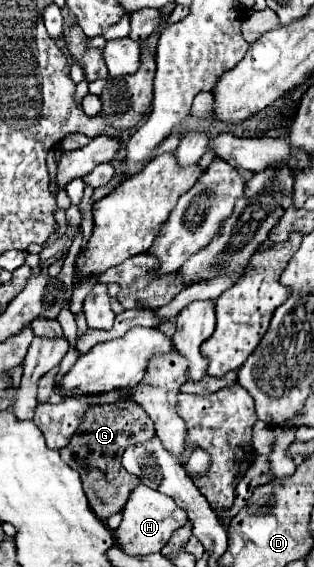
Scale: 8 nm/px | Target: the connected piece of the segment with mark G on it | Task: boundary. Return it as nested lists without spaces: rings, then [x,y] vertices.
[[[122,398],[120,402],[94,406],[86,412],[84,422],[78,426],[70,444],[60,450],[62,460],[74,468],[84,484],[84,494],[90,502],[94,514],[104,522],[112,514],[120,512],[130,496],[130,492],[140,484],[138,476],[132,476],[122,468],[122,454],[126,448],[146,442],[154,436],[154,424],[150,416],[130,398]]]

